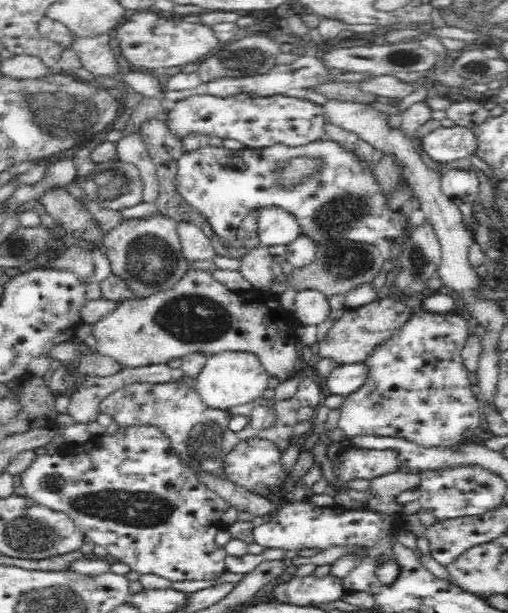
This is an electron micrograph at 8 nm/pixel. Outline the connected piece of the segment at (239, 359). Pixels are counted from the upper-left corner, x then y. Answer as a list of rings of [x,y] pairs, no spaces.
[[[244,351],[221,352],[208,356],[204,368],[196,377],[195,390],[207,407],[228,410],[263,396],[263,392],[268,388],[268,379],[270,377],[256,355]]]

